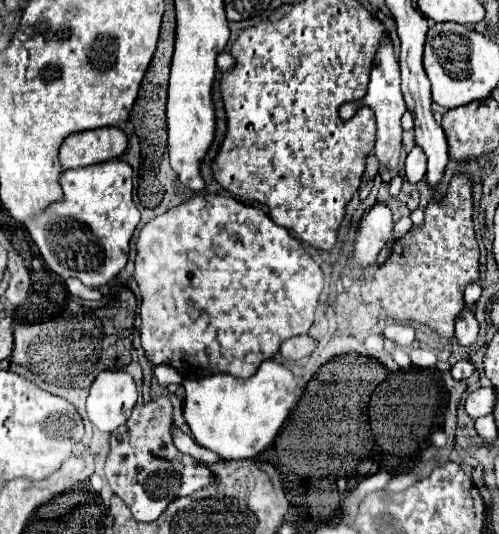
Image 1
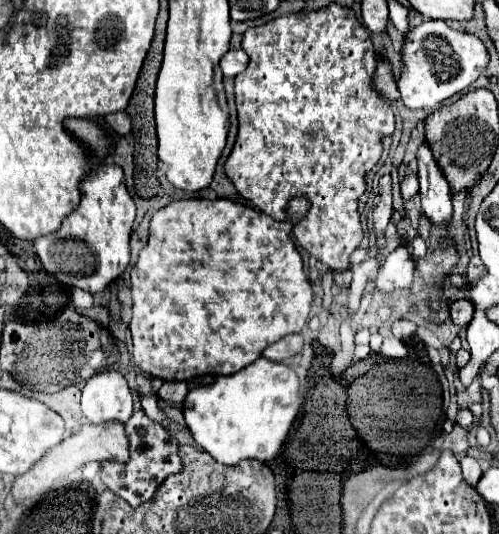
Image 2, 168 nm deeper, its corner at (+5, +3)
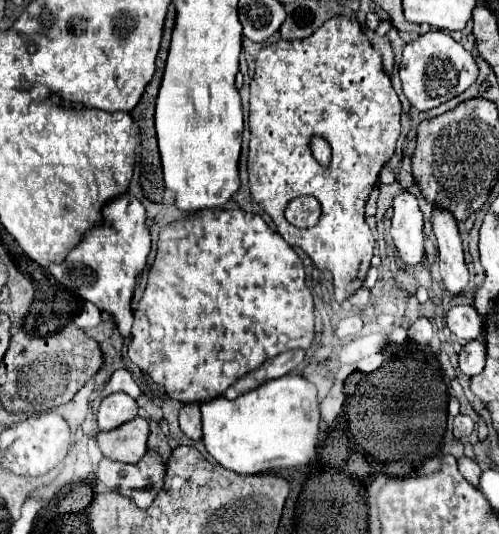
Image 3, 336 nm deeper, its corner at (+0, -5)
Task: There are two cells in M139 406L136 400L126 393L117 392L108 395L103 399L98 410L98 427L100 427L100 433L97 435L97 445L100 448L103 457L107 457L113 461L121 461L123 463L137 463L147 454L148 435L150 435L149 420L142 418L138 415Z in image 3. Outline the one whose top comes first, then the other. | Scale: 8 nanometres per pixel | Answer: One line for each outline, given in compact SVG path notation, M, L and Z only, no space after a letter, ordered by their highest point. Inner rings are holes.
M117 392L103 399L98 410L98 427L100 431L117 429L138 415L136 400L126 393Z
M135 417L117 429L101 431L97 435L97 445L103 457L123 463L137 463L147 454L149 420Z

